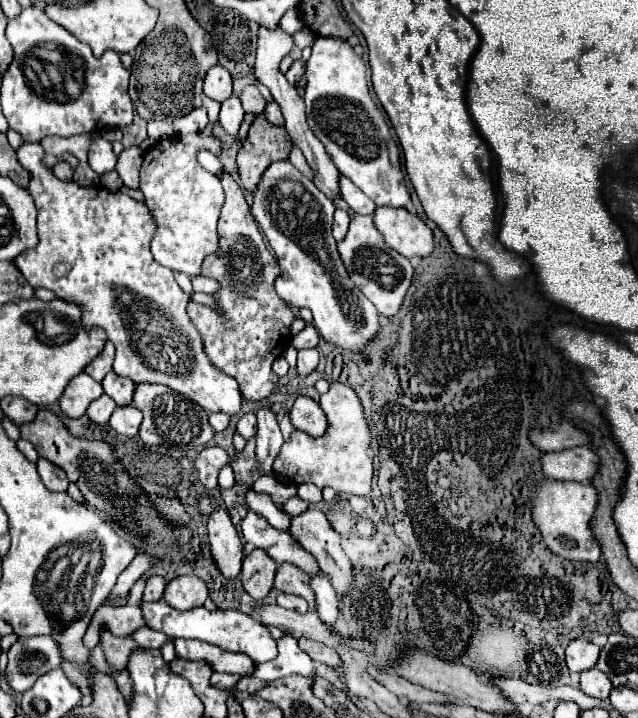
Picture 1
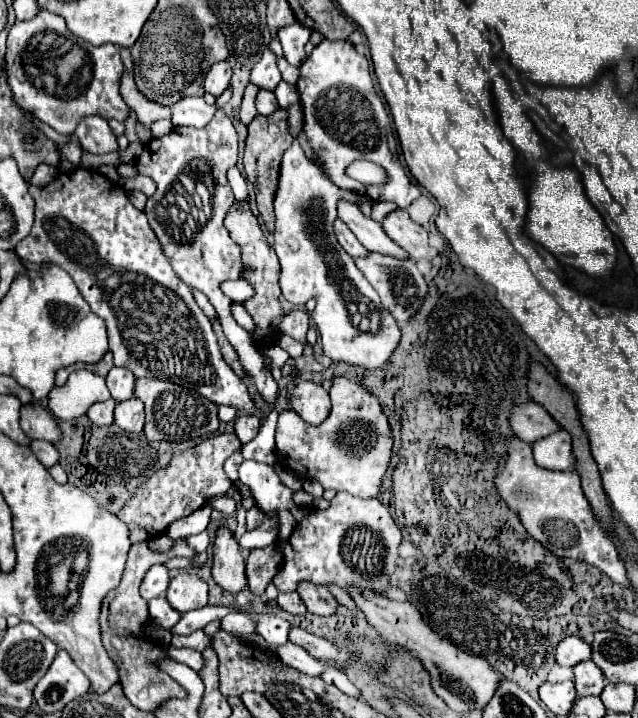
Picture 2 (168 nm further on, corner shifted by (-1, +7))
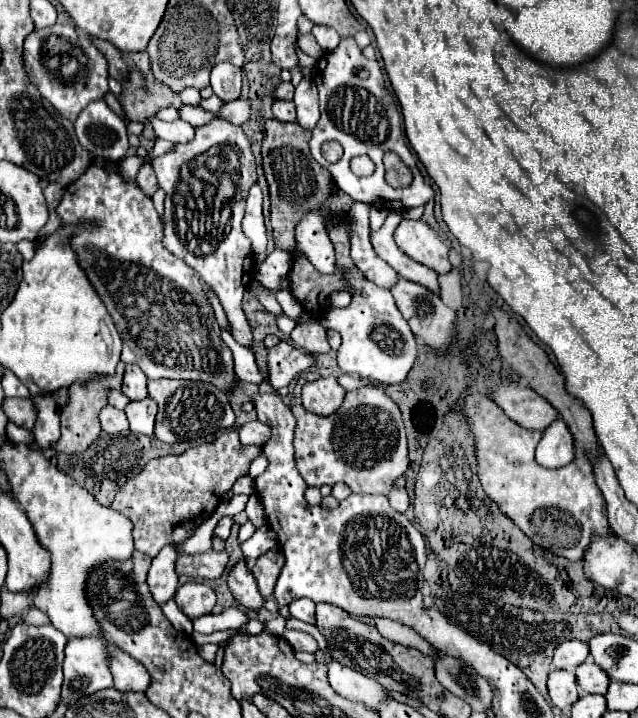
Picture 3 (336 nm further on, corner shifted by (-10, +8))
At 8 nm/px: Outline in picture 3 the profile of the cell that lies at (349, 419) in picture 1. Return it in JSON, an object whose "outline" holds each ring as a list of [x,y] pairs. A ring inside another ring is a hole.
{"outline":[[[363,387],[357,391],[347,391],[343,405],[329,417],[309,413],[303,405],[291,407],[293,415],[297,417],[297,431],[295,431],[295,461],[301,477],[309,487],[321,485],[335,485],[339,481],[349,483],[353,493],[383,493],[389,497],[389,503],[395,511],[405,513],[409,509],[409,495],[404,487],[393,487],[395,477],[403,475],[409,467],[407,457],[407,437],[401,419],[399,407],[385,395],[379,387]]]}

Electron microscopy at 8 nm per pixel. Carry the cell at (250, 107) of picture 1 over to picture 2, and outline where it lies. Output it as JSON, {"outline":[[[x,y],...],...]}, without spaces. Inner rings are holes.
{"outline":[[[260,90],[260,92],[256,94],[256,108],[258,108],[260,114],[270,116],[270,114],[278,108],[278,102],[276,102],[274,92],[270,92],[270,90]]]}

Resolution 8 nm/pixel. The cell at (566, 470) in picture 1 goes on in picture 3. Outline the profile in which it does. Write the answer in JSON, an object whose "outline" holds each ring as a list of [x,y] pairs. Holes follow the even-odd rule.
{"outline":[[[557,419],[543,431],[535,451],[537,461],[547,469],[557,469],[573,461],[573,437],[563,419]]]}

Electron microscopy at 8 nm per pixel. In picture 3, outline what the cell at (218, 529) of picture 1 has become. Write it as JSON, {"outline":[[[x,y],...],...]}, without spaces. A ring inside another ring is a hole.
{"outline":[[[245,561],[237,563],[231,573],[229,573],[229,589],[233,593],[233,597],[237,599],[237,603],[249,611],[259,611],[265,603],[265,599],[261,597],[259,589],[257,589],[257,583],[255,583],[255,577],[251,575],[249,567],[245,565]]]}

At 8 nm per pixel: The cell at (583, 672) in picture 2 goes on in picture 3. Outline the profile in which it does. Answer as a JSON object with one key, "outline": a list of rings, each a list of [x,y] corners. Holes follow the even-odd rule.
{"outline":[[[593,661],[581,663],[581,665],[577,667],[575,675],[577,675],[579,687],[581,687],[585,693],[601,693],[601,695],[607,693],[607,685],[609,685],[607,673],[605,673],[601,667],[595,667]]]}

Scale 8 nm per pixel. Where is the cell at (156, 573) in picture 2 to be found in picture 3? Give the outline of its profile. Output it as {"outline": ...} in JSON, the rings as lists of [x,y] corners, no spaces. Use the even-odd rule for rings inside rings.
{"outline":[[[163,547],[163,551],[153,559],[151,569],[149,569],[149,589],[153,593],[155,601],[161,601],[159,605],[167,603],[169,599],[173,599],[179,581],[177,581],[177,573],[175,573],[175,551],[173,547]]]}

